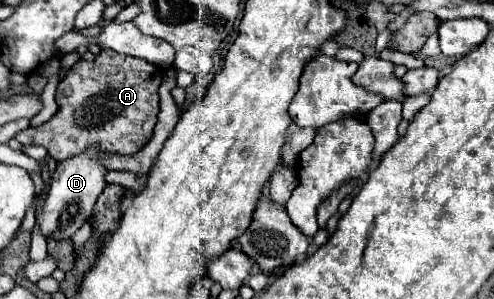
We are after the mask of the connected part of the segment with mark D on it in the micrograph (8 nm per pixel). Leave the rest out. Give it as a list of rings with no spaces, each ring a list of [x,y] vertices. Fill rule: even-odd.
[[[94,145],[94,147],[88,147],[84,153],[58,163],[52,175],[52,185],[44,201],[42,213],[36,219],[38,231],[44,237],[54,239],[54,241],[64,241],[70,235],[74,235],[82,227],[82,223],[92,215],[94,203],[106,187],[104,175],[108,169],[100,163],[100,157],[102,157],[102,151],[98,149],[98,145]]]

